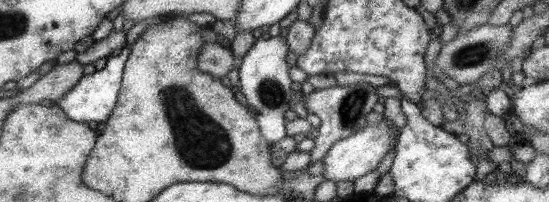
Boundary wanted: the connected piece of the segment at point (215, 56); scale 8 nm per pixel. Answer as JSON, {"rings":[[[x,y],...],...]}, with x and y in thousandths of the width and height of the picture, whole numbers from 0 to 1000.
{"rings":[[[372,208],[359,322],[368,356],[401,386],[430,342],[435,307],[419,238],[403,228],[401,213]]]}

